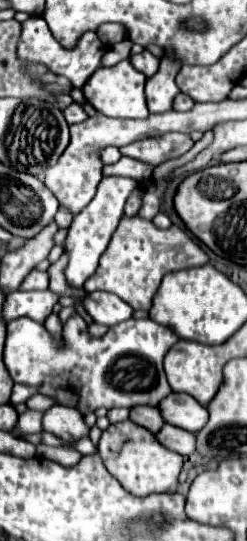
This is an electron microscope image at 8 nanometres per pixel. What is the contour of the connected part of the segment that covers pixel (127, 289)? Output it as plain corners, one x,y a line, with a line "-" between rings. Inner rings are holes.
122,218
118,230
114,232
110,246
100,258
100,266
96,274
84,284
86,292
106,290
120,296
134,310
150,310
152,298
160,286
164,274
194,266
204,266
208,262
206,252
178,226
170,226
168,230
156,228
150,220
144,218

